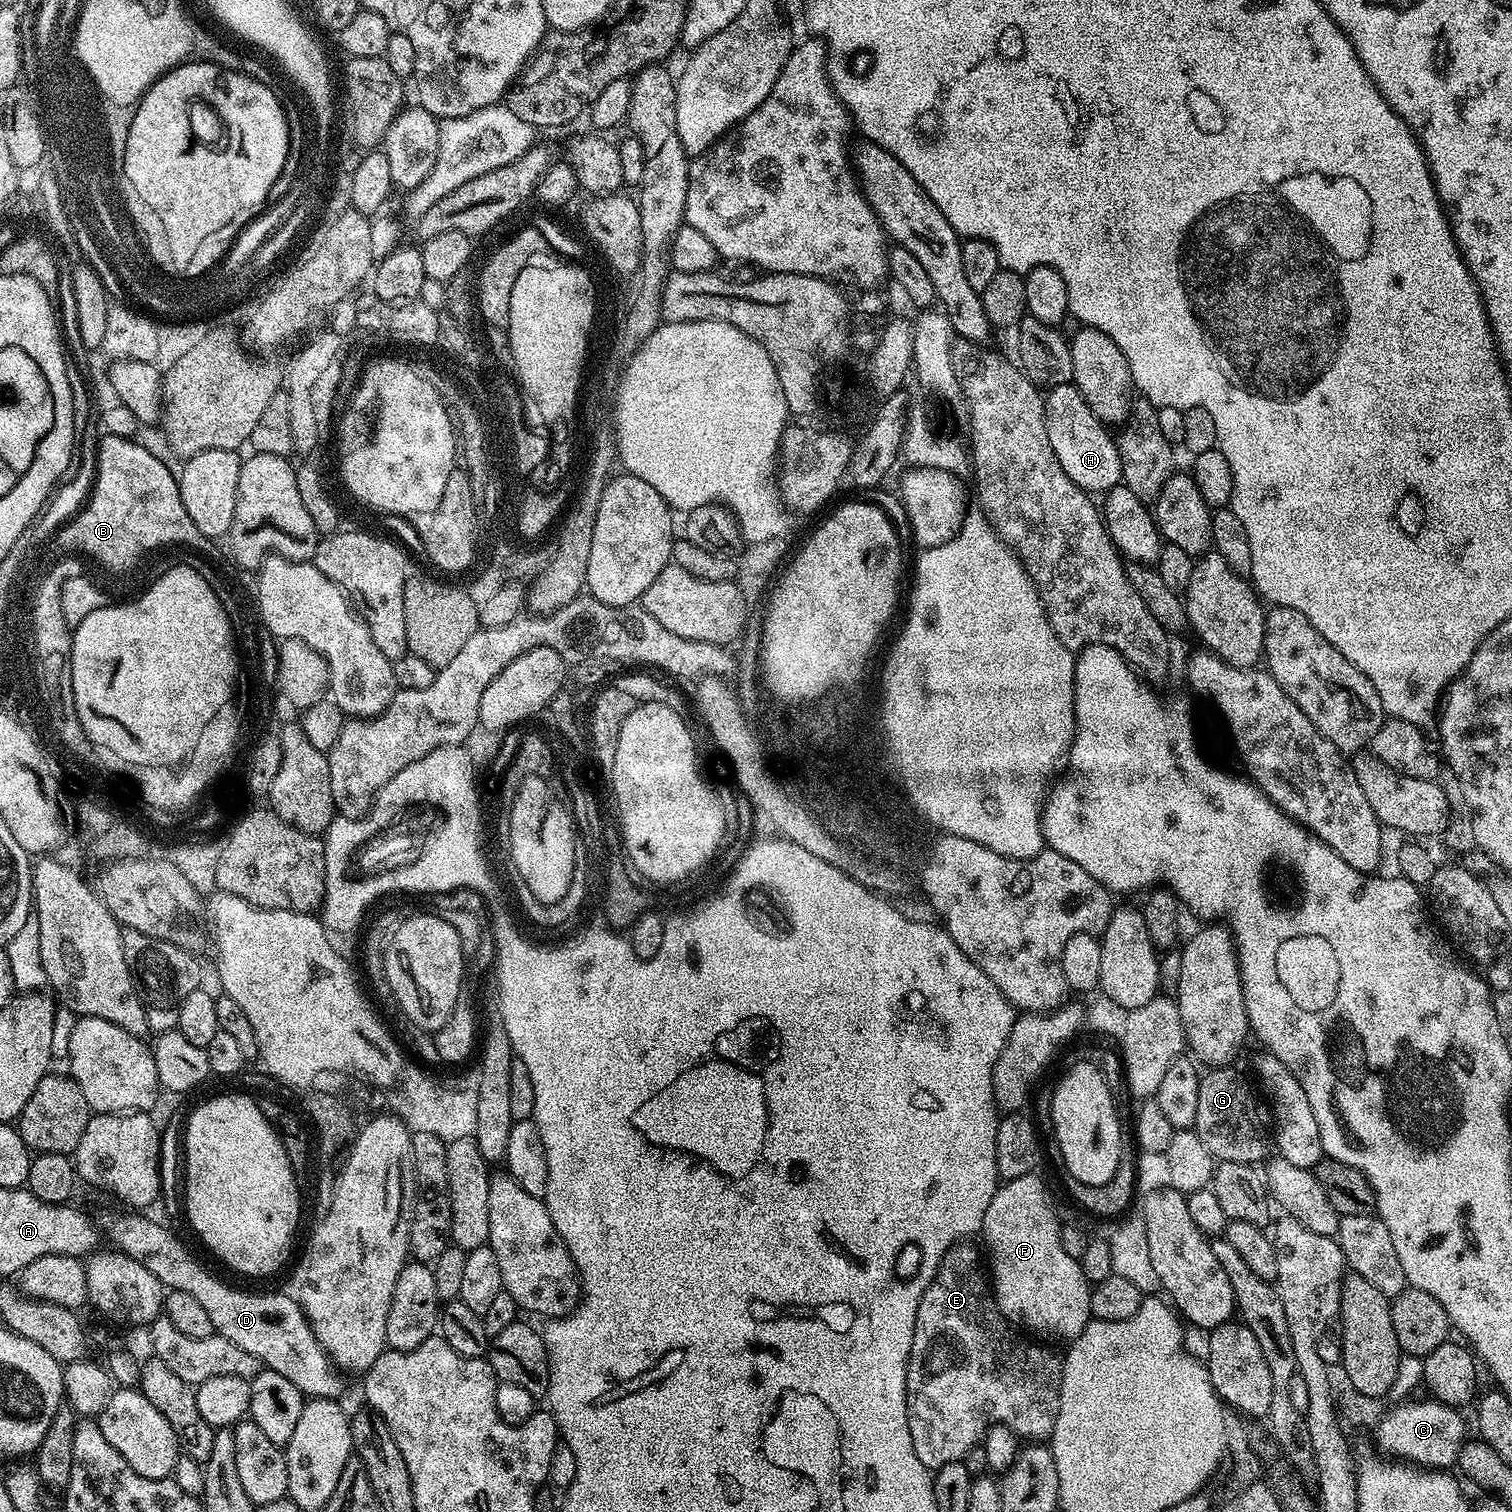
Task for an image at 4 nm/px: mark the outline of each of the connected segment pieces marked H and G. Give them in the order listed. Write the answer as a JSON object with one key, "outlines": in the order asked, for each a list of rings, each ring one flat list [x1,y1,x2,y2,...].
{"outlines":[[[1069,382,1047,389,1044,396,1044,417,1046,418,1046,435,1050,437,1050,447,1054,450,1054,458,1058,458,1058,466,1066,470,1066,478,1070,478,1070,482,1074,482,1082,491,1089,494,1103,494,1123,481,1122,458,1117,437,1113,433,1108,433,1111,431,1097,418,1094,410,1086,406,1086,398,1082,398,1075,384]],[[1232,1066,1213,1068,1201,1075,1194,1130,1217,1161,1229,1160,1256,1166,1269,1155,1270,1136,1268,1140,1268,1124,1264,1121,1266,1108,1256,1097,1257,1089,1252,1089,1234,1069]]]}

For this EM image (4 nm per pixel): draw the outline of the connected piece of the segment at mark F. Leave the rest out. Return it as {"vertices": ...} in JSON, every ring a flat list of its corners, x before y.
{"vertices":[[1033,1174,1003,1181,997,1187,994,1198,990,1198,990,1206,986,1206,982,1237,988,1243,988,1256,992,1259,990,1287,1000,1313,1013,1325,1037,1332,1032,1333,1037,1337,1049,1336,1052,1340,1071,1342,1080,1337,1089,1320,1093,1319,1090,1306,1092,1288,1082,1274,1079,1260,1070,1258,1070,1254,1062,1250,1061,1223,1061,1217,1056,1217,1052,1209,1052,1200,1048,1197,1048,1188,1043,1178,1040,1174]]}

